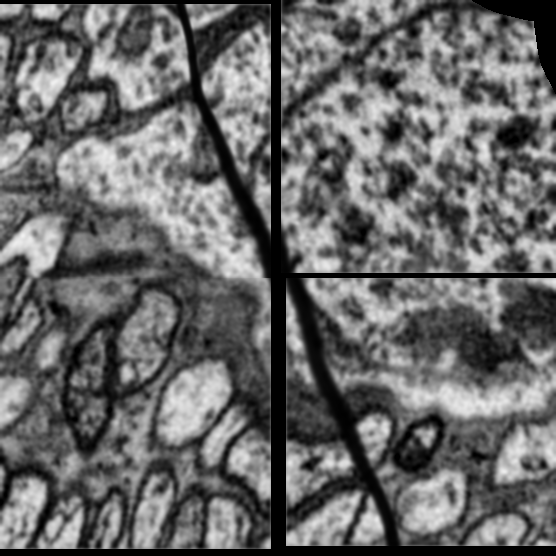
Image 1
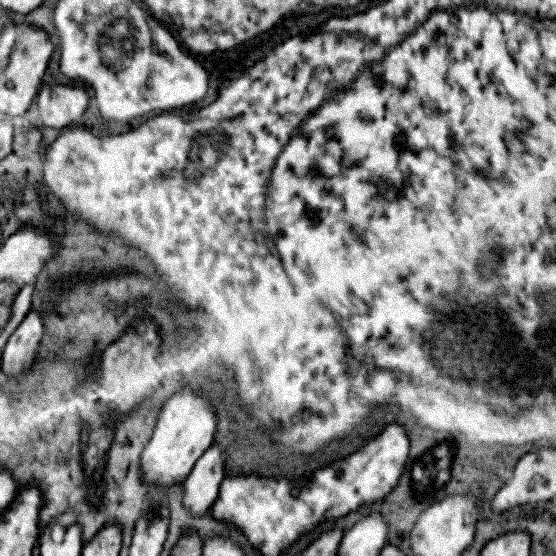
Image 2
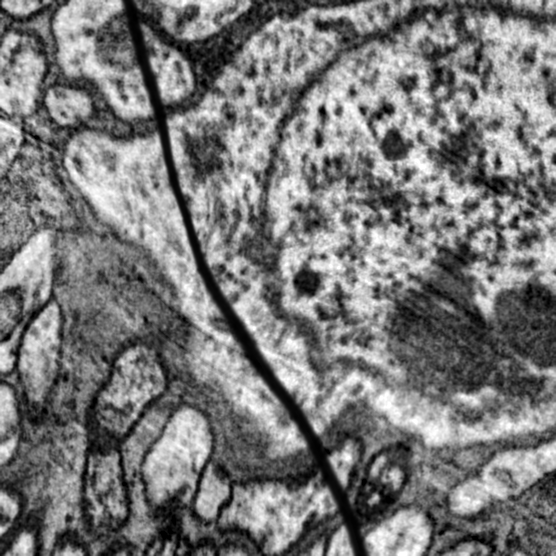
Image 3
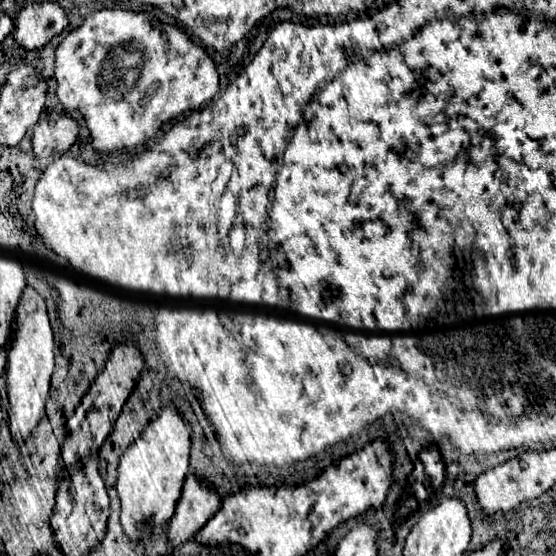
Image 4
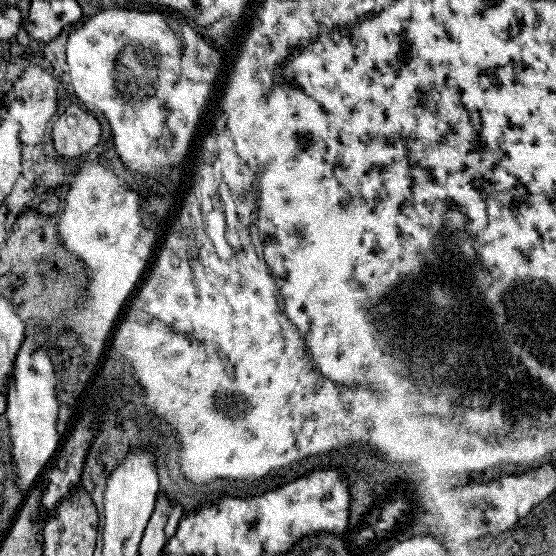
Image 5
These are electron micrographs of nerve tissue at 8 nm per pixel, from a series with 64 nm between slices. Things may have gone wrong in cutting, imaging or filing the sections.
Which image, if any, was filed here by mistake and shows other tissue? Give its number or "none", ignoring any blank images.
none

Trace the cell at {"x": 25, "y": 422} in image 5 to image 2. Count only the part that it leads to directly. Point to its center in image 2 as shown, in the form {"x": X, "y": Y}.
{"x": 19, "y": 352}

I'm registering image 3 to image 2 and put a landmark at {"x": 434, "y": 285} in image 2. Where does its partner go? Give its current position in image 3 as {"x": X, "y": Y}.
{"x": 405, "y": 285}

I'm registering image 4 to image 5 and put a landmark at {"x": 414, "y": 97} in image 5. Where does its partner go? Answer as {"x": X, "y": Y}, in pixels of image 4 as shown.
{"x": 436, "y": 116}

